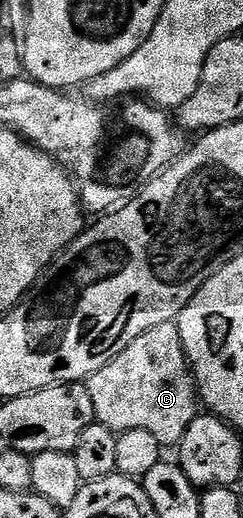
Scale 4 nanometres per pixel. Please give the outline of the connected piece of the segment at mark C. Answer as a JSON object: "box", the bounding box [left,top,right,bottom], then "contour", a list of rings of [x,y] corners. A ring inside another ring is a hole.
{"box":[87,321,199,448],"contour":[[[176,321],[155,324],[155,328],[143,332],[143,336],[135,336],[135,340],[131,340],[123,352],[116,354],[107,365],[99,368],[99,372],[88,378],[87,385],[96,421],[114,432],[143,428],[143,432],[151,432],[151,436],[155,436],[155,440],[159,440],[165,448],[180,444],[187,428],[199,413],[197,384],[193,381],[193,372],[185,356]]]}

